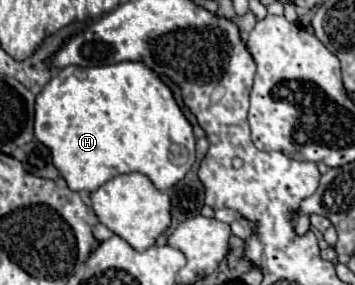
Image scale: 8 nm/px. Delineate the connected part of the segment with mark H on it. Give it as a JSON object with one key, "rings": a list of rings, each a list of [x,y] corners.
{"rings":[[[122,61],[102,67],[68,65],[60,69],[36,97],[34,135],[52,149],[54,167],[62,173],[72,191],[96,191],[112,177],[132,171],[148,175],[160,191],[166,191],[184,177],[196,159],[192,125],[176,103],[172,89],[156,71],[140,61]]]}

